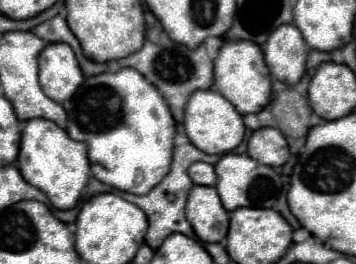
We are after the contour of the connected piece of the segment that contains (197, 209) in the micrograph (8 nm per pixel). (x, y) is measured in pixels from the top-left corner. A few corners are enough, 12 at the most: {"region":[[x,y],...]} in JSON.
{"region":[[195,185],[187,221],[203,243],[227,237],[229,213],[215,187]]}

